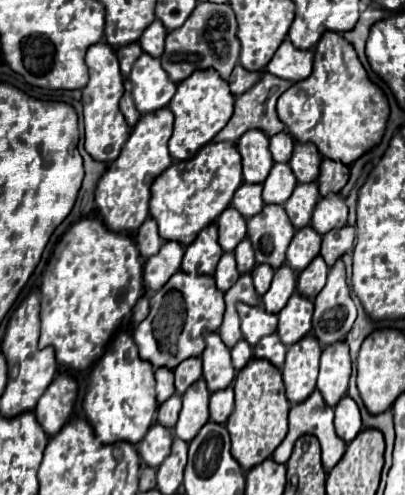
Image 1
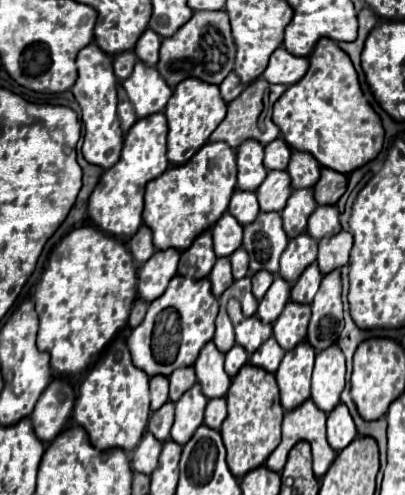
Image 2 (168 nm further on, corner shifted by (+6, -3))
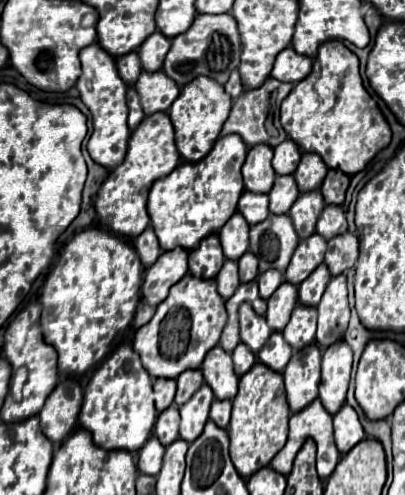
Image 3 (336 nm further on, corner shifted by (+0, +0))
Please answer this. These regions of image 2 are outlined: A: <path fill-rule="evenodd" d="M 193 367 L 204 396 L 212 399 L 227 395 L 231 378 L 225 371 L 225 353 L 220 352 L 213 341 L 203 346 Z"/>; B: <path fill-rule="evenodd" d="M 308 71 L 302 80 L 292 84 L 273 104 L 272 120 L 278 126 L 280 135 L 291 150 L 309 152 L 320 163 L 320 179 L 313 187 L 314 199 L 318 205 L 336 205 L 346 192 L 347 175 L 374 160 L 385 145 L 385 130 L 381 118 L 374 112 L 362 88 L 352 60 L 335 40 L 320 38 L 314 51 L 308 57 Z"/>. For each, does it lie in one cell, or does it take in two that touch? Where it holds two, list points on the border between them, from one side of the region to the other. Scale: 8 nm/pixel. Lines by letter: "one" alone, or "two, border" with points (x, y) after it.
A: one
B: two, border (321, 167), (329, 167), (346, 175)

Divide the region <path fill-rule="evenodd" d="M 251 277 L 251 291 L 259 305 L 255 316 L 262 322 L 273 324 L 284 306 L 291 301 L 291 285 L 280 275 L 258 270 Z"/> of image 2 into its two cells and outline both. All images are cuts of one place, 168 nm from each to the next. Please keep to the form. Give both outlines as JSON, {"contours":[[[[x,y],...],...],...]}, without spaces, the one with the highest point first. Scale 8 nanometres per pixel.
{"contours":[[[[258,270],[251,277],[251,291],[256,299],[262,300],[264,294],[267,293],[268,288],[274,281],[275,275],[268,273],[267,270]]],[[[275,275],[267,293],[259,300],[255,316],[262,322],[273,324],[289,301],[291,301],[290,283],[280,275]]]]}

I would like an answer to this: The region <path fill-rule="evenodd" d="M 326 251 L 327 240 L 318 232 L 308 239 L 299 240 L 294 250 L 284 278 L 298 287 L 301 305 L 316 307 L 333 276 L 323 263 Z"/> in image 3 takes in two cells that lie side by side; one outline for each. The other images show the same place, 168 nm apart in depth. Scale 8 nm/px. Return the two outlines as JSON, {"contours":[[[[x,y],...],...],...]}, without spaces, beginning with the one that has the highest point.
{"contours":[[[[315,232],[310,238],[299,240],[292,259],[284,272],[285,281],[292,285],[300,285],[310,273],[321,265],[327,251],[327,240]]],[[[322,262],[321,265],[318,265],[303,283],[297,285],[299,304],[316,307],[320,303],[322,294],[324,294],[332,276],[325,263]]]]}

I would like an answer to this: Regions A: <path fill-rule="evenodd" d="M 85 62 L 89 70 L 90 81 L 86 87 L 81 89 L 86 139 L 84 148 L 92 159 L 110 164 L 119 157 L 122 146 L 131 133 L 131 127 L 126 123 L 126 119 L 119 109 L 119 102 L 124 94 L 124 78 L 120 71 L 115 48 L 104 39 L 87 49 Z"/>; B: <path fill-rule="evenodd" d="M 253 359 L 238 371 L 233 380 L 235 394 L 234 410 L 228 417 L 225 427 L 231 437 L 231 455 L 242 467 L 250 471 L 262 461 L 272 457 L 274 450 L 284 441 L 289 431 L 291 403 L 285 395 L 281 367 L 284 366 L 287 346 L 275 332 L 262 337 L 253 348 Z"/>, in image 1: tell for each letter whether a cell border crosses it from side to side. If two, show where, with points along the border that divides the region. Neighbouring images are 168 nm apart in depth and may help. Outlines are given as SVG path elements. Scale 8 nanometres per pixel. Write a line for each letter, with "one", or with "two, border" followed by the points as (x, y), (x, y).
A: one
B: two, border (253, 357), (265, 358), (280, 370)

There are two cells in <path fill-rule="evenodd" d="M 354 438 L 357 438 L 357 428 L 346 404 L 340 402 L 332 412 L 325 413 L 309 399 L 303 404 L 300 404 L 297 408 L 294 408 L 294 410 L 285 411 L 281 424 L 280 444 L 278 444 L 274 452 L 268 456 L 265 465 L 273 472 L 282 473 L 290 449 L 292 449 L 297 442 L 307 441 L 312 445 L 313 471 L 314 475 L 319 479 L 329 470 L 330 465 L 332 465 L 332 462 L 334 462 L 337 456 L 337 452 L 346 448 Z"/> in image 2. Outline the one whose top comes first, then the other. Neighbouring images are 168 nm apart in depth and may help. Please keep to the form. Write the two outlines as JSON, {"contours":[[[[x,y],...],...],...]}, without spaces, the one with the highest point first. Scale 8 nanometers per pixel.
{"contours":[[[[311,399],[306,400],[303,404],[294,408],[294,410],[285,411],[281,424],[280,444],[278,444],[278,447],[276,447],[274,452],[272,452],[272,454],[266,459],[266,467],[273,472],[282,473],[290,449],[300,441],[307,441],[312,445],[311,454],[313,456],[314,475],[317,476],[318,479],[321,478],[321,476],[324,476],[326,471],[329,470],[332,462],[334,462],[337,452],[334,451],[332,446],[327,442],[327,413],[320,410]]],[[[340,402],[332,412],[327,413],[327,442],[333,450],[340,452],[354,438],[357,438],[357,428],[346,404]]]]}

